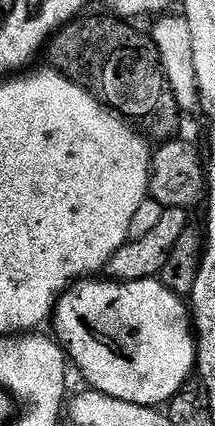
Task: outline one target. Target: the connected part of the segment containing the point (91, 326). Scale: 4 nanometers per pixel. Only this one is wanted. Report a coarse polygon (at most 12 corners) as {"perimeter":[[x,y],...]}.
{"perimeter":[[159,278],[77,281],[50,327],[93,391],[159,408],[197,336]]}

